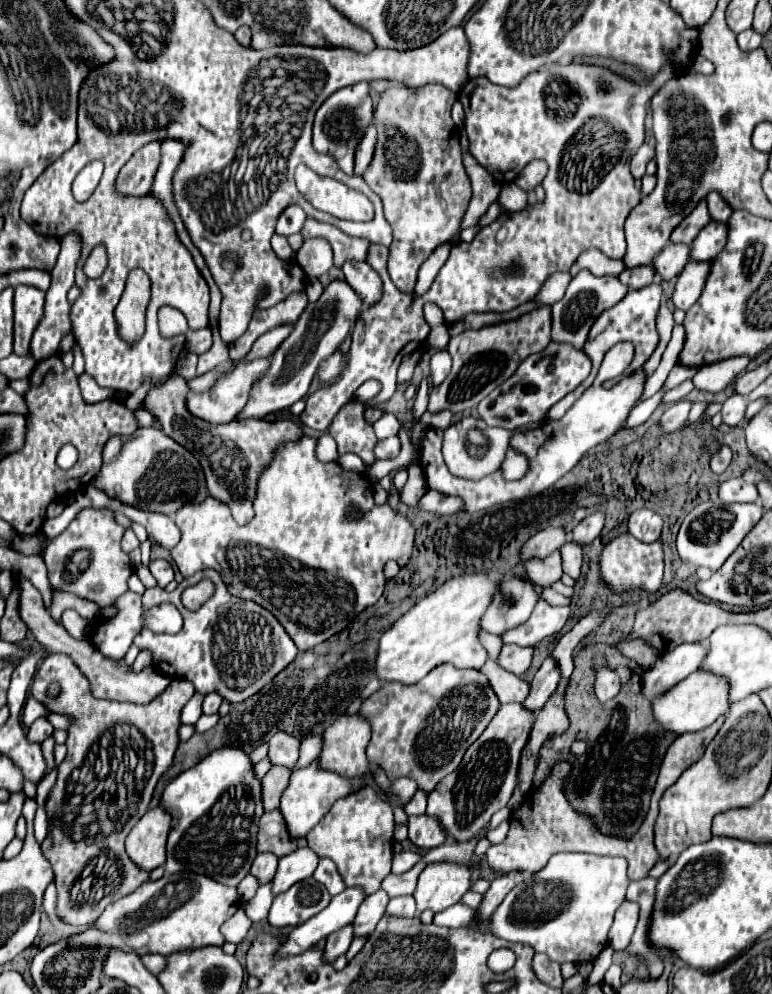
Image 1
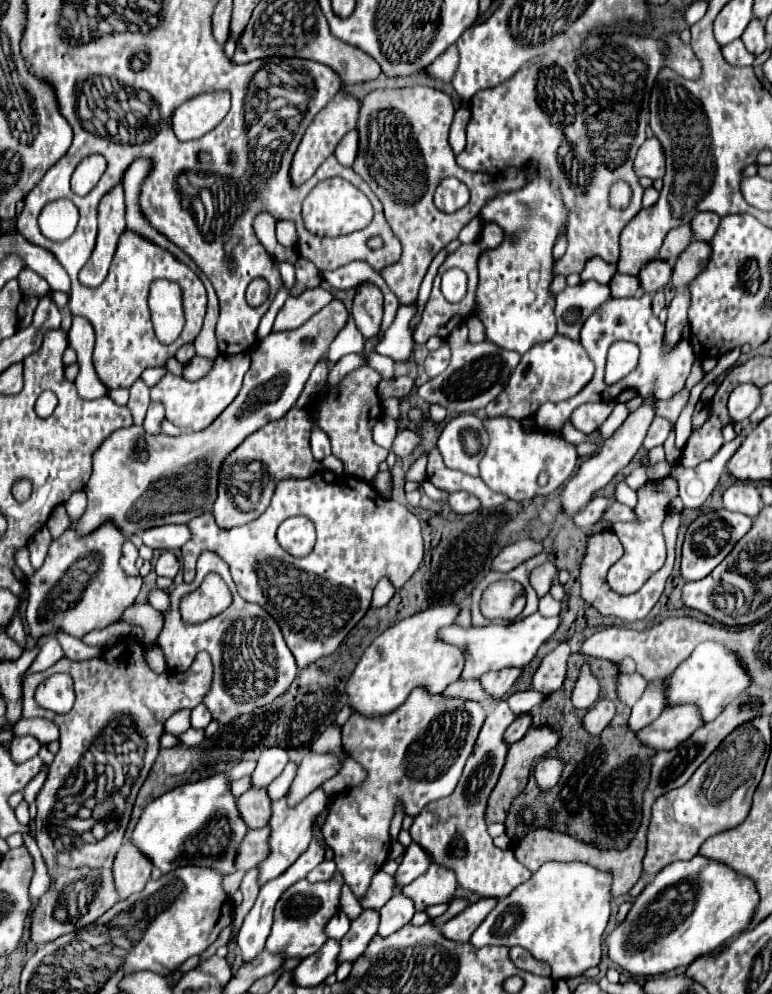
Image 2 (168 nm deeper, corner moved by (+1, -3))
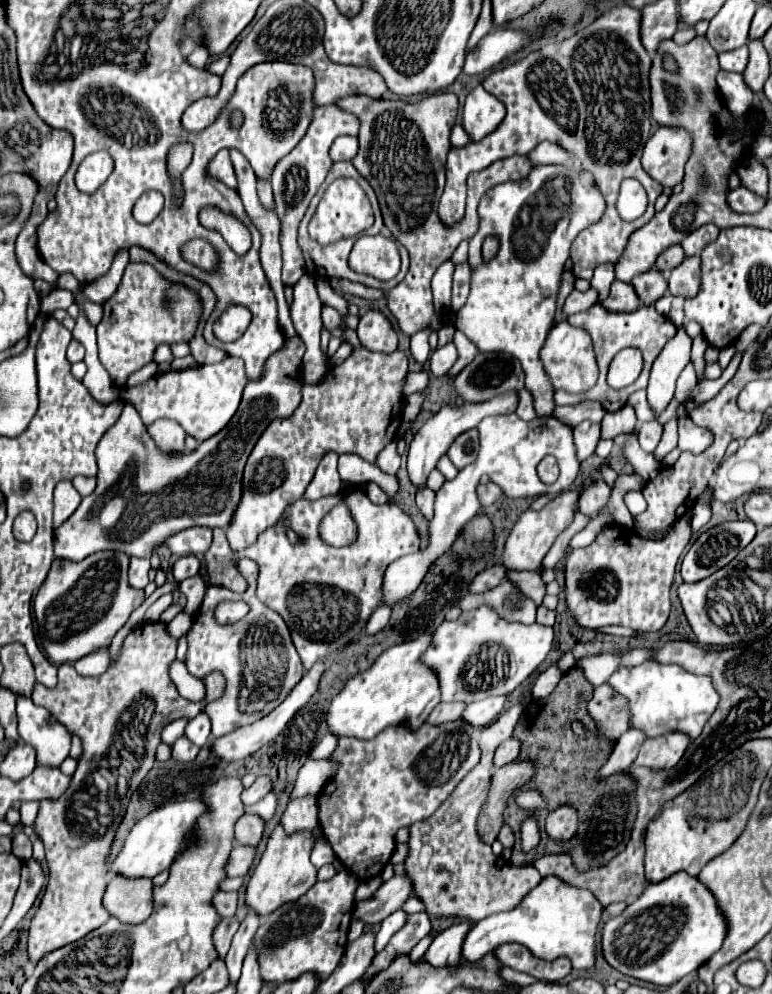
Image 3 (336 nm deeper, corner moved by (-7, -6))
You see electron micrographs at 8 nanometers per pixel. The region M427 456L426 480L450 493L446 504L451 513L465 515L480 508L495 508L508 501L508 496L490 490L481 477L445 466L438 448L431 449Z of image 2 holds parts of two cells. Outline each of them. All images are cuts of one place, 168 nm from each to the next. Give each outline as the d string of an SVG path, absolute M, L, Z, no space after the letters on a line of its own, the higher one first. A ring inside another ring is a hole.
M438 448L431 449L427 456L426 480L431 481L436 487L450 494L465 491L476 495L480 499L482 508L495 508L508 501L508 496L490 490L481 477L468 475L464 471L449 469L445 466Z
M465 491L451 493L446 504L451 513L462 515L473 513L482 508L480 499Z

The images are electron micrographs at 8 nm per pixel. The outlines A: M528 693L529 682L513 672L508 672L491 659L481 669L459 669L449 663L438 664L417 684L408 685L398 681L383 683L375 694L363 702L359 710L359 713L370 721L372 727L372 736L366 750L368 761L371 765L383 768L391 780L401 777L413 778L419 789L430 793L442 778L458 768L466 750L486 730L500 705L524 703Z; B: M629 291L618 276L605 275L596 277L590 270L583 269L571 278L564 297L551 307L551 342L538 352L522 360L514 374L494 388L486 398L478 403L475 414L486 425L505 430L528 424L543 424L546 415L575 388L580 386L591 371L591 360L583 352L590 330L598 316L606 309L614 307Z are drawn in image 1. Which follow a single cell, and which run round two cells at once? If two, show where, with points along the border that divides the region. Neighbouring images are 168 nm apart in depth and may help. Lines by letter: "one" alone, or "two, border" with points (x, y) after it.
A: two, border (480, 671), (488, 677), (489, 684), (501, 703)
B: two, border (551, 341), (562, 341), (582, 349)

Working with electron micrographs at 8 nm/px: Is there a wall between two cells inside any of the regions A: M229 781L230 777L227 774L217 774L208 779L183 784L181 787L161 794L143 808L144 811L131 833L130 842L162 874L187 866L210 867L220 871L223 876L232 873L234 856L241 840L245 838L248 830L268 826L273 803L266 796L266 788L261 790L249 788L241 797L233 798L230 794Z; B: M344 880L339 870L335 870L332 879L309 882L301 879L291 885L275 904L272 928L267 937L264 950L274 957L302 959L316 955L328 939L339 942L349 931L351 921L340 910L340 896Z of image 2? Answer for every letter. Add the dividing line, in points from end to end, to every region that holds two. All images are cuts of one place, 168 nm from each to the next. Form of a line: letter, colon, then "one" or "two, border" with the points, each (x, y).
A: two, border (236, 798), (235, 803), (238, 816), (248, 829)
B: two, border (340, 910), (324, 927), (324, 932), (329, 937)

